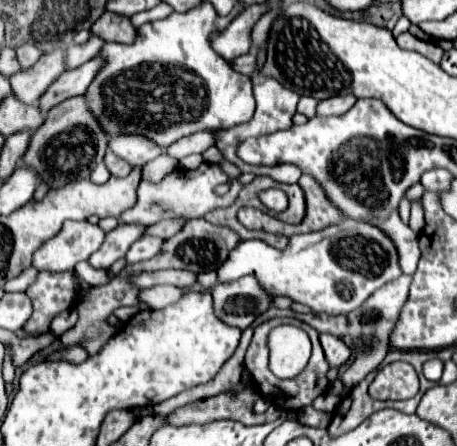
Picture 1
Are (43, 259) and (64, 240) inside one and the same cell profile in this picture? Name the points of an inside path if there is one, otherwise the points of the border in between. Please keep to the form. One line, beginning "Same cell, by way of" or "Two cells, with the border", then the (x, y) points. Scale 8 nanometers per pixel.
Same cell, by way of (52, 251)

